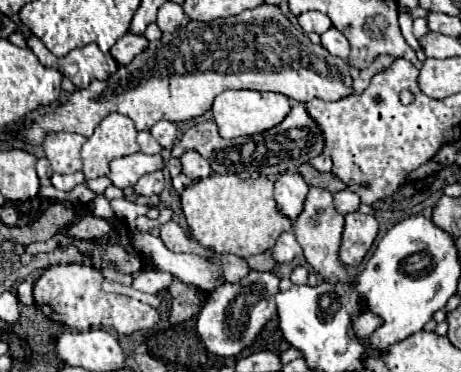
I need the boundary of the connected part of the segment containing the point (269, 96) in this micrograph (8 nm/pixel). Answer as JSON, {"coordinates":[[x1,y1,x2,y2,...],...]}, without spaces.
{"coordinates":[[226,90,216,96,214,106,212,106,214,122,218,124,220,136,224,136,224,138,252,136,252,134,264,132,264,130,280,124,288,112,290,112,290,102,284,94,256,92,256,90]]}

